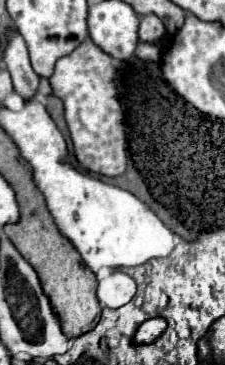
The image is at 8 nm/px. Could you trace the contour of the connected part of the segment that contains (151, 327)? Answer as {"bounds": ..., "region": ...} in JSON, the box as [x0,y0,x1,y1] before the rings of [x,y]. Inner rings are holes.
{"bounds":[135,318,167,344],"region":[[[151,318],[151,320],[143,322],[137,328],[137,332],[135,332],[135,342],[137,344],[149,344],[149,342],[153,342],[157,336],[163,334],[165,326],[167,326],[167,322],[163,318]]]}

